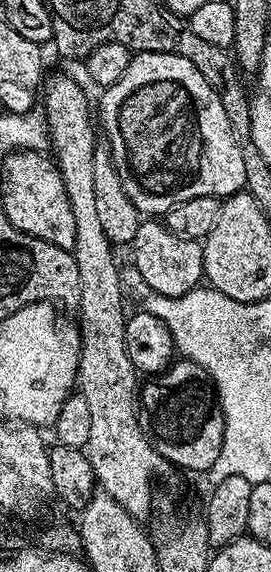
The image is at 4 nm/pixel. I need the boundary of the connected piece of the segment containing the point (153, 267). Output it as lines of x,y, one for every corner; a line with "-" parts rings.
140,222
133,250
133,266
141,273
148,292
176,299
204,282
202,242
173,233
167,228
166,222

